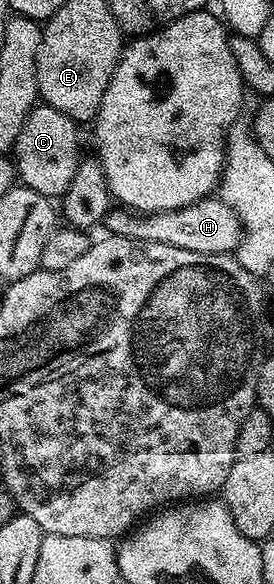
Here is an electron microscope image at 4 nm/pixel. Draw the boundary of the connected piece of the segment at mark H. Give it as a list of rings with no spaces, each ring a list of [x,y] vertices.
[[[208,196],[185,208],[156,214],[141,214],[126,208],[112,208],[107,211],[106,226],[106,233],[117,238],[173,244],[173,248],[185,248],[185,252],[206,254],[231,254],[238,251],[244,232],[243,223],[240,222],[237,212],[233,212],[233,208],[229,208],[229,204],[225,204],[218,196]]]

